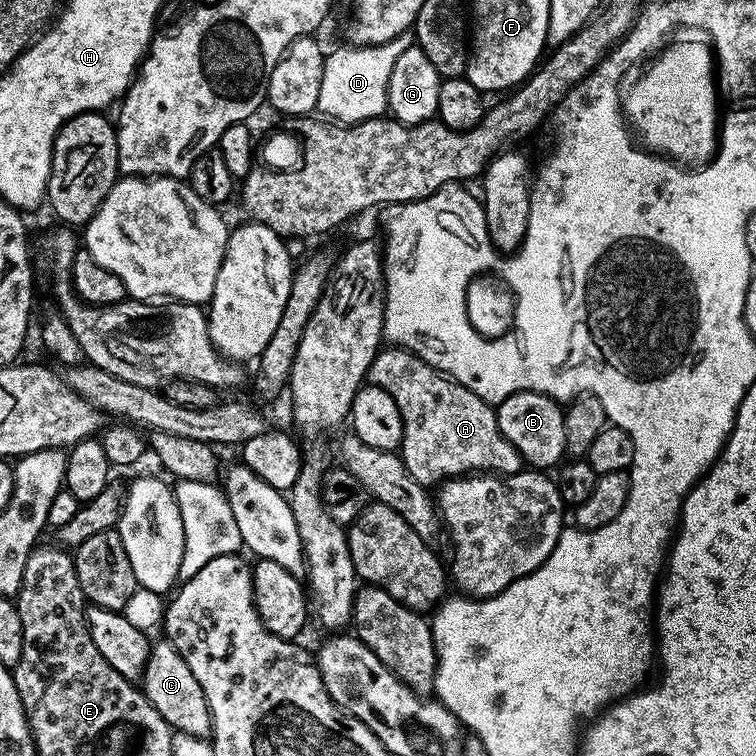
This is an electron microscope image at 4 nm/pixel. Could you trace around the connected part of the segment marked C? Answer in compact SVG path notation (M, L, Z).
M167 638L151 645L148 661L144 667L142 677L142 691L144 697L162 714L162 718L171 728L180 734L195 734L201 738L207 737L212 730L212 715L206 702L206 694L202 686L198 686L198 678L182 662L182 654L174 650L174 646Z

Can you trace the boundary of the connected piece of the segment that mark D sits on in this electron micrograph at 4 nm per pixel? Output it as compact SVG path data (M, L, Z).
M406 31L398 38L390 38L390 42L336 48L332 53L329 51L324 57L322 90L318 94L317 111L345 125L383 115L388 105L390 70L394 70L394 62L398 62L402 50L413 47L413 44L413 33Z

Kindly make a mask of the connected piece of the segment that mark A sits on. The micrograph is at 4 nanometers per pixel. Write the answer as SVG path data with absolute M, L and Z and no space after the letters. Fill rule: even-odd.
M385 347L377 352L374 362L368 371L367 383L377 384L394 398L400 416L404 420L404 443L402 455L404 465L416 481L425 486L436 486L453 477L465 474L503 474L512 476L525 467L520 451L510 443L498 430L496 409L487 404L478 394L474 394L466 386L462 386L451 376L445 376L438 369L432 368L422 358L405 348Z

